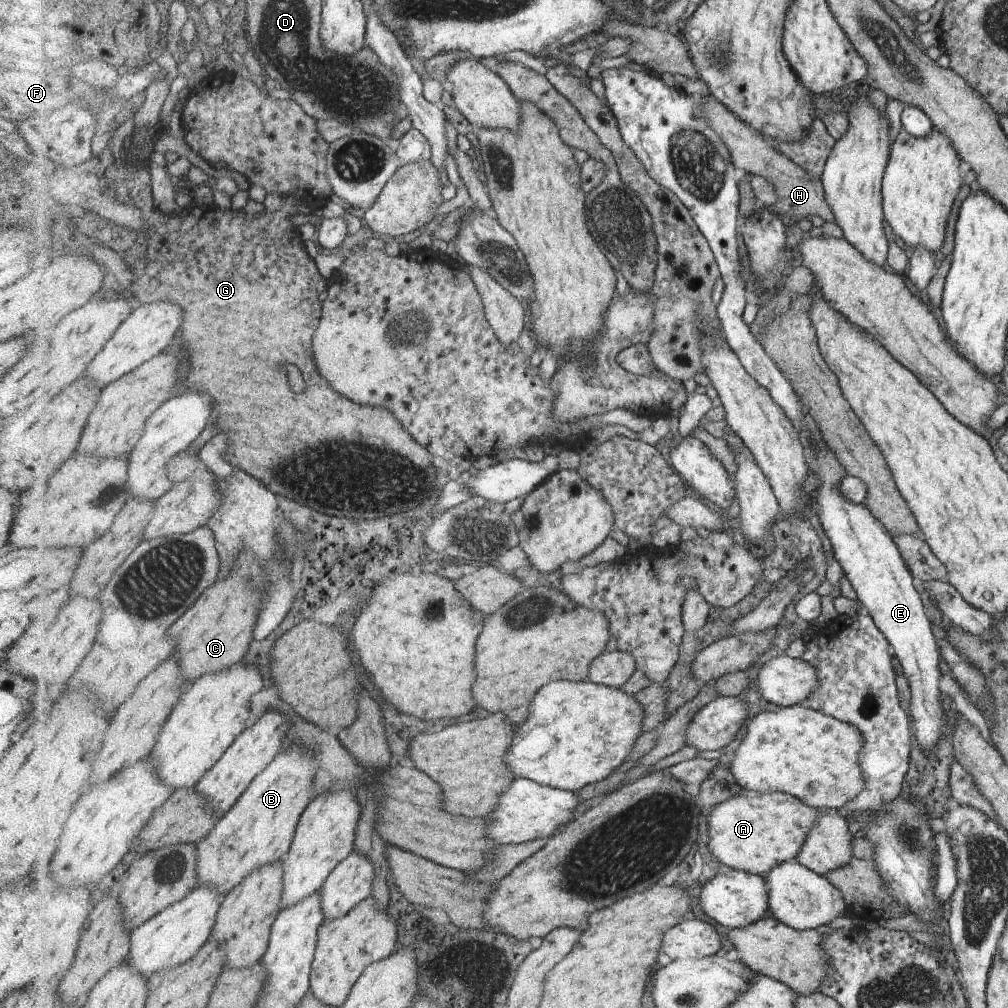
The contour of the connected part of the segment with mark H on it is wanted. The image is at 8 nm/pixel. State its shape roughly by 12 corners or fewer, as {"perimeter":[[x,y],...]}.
{"perimeter":[[717,97],[705,116],[736,168],[762,175],[788,222],[836,222],[822,178],[789,160]]}

